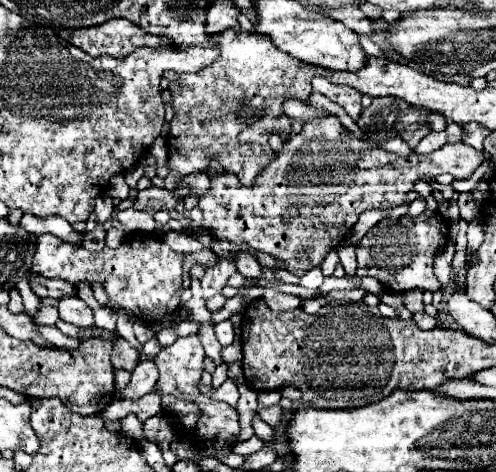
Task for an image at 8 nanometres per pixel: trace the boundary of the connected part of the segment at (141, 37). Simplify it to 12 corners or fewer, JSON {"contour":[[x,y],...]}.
{"contour":[[120,18],[70,30],[92,58],[126,58],[140,46],[172,46]]}

